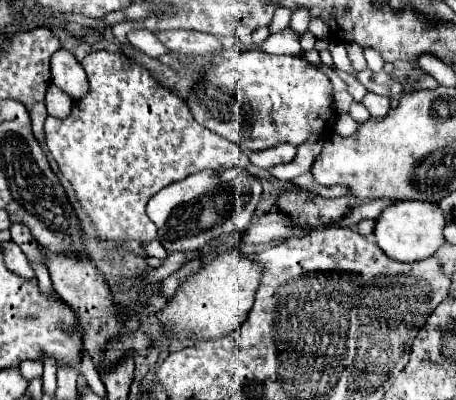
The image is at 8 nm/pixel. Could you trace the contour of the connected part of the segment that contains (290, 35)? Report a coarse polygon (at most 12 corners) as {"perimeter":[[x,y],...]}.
{"perimeter":[[283,29],[265,43],[239,41],[241,49],[299,55],[299,33]]}

